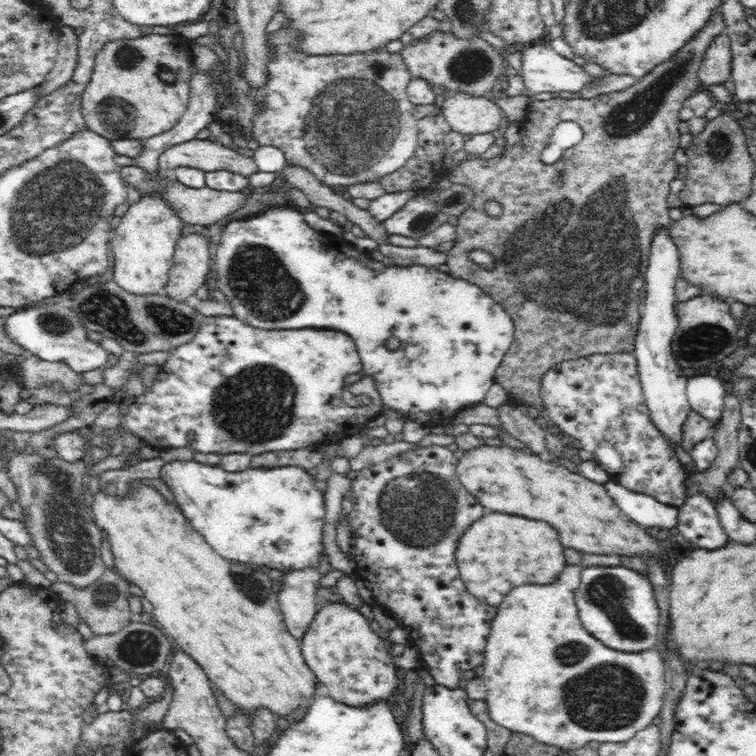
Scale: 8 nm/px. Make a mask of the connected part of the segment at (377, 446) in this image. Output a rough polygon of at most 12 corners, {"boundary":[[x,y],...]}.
{"boundary":[[401,440],[365,444],[355,456],[347,456],[349,469],[362,468],[390,456],[415,449]]}

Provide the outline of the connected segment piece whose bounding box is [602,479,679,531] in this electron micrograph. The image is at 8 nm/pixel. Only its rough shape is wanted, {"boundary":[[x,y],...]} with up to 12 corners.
{"boundary":[[610,479],[613,503],[642,528],[677,527],[677,508]]}

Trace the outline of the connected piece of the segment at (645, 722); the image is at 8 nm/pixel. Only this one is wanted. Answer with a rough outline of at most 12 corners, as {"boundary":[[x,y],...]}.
{"boundary":[[581,567],[512,589],[481,679],[494,724],[572,750],[660,714],[657,648],[582,626]]}

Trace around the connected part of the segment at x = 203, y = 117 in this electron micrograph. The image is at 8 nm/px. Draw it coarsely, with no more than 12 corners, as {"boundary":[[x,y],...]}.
{"boundary":[[191,74],[188,108],[169,131],[142,140],[138,167],[159,172],[159,154],[196,139],[212,122],[214,89]]}

